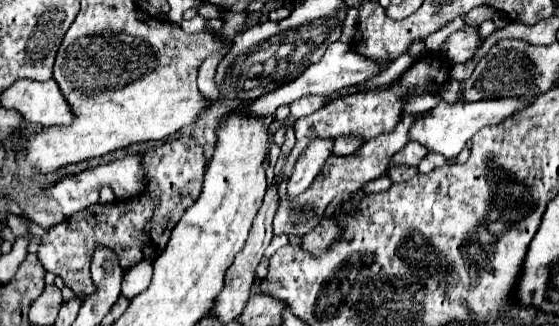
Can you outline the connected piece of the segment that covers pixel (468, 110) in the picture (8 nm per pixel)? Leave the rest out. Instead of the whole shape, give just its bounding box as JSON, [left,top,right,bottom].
[410,97,532,159]

